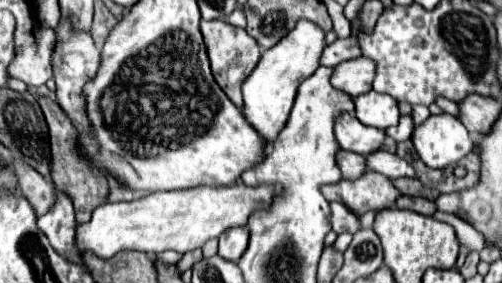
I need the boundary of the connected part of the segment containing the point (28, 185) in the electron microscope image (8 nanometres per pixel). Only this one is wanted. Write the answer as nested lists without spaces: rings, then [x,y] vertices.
[[[16,160],[16,174],[22,194],[28,198],[28,202],[34,206],[36,214],[46,214],[54,202],[56,202],[56,188],[52,182],[48,182],[44,176],[40,176],[36,170],[30,170],[30,166]]]

